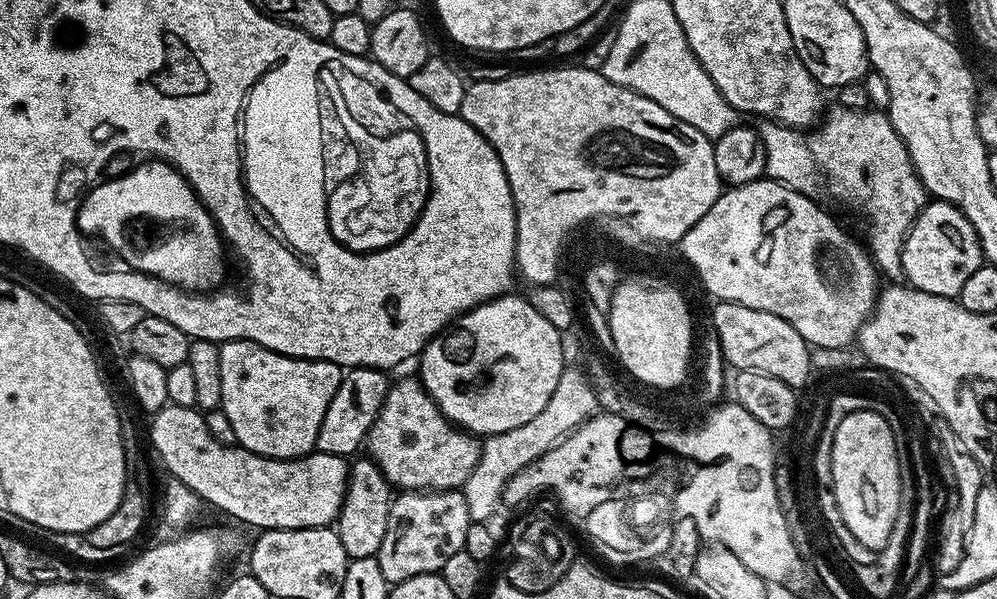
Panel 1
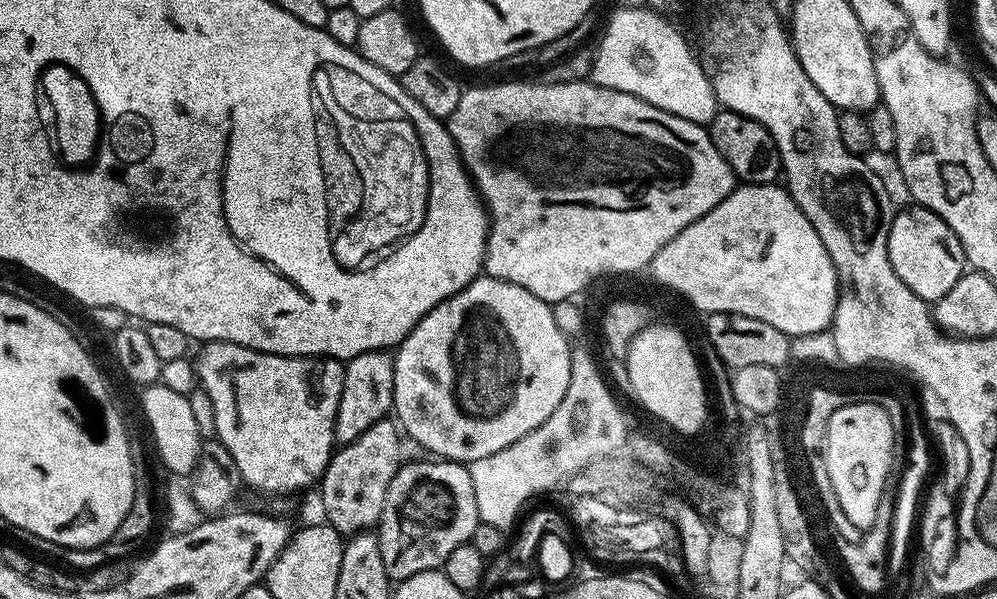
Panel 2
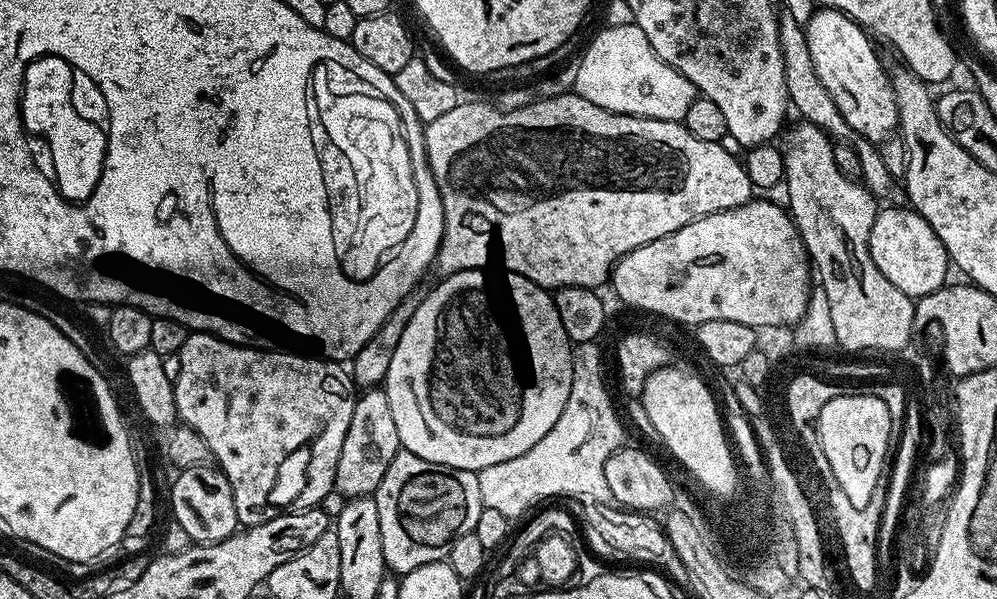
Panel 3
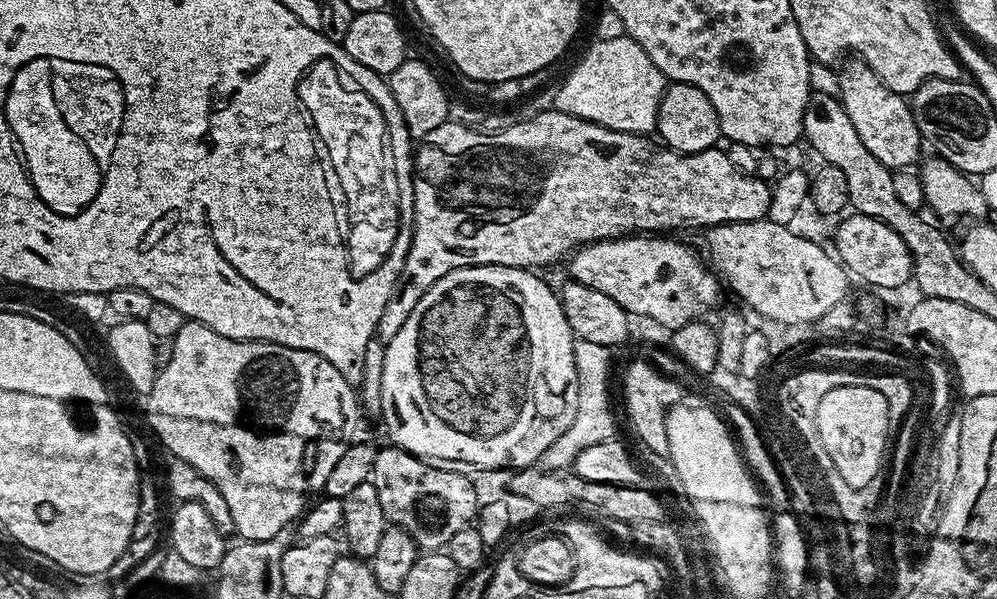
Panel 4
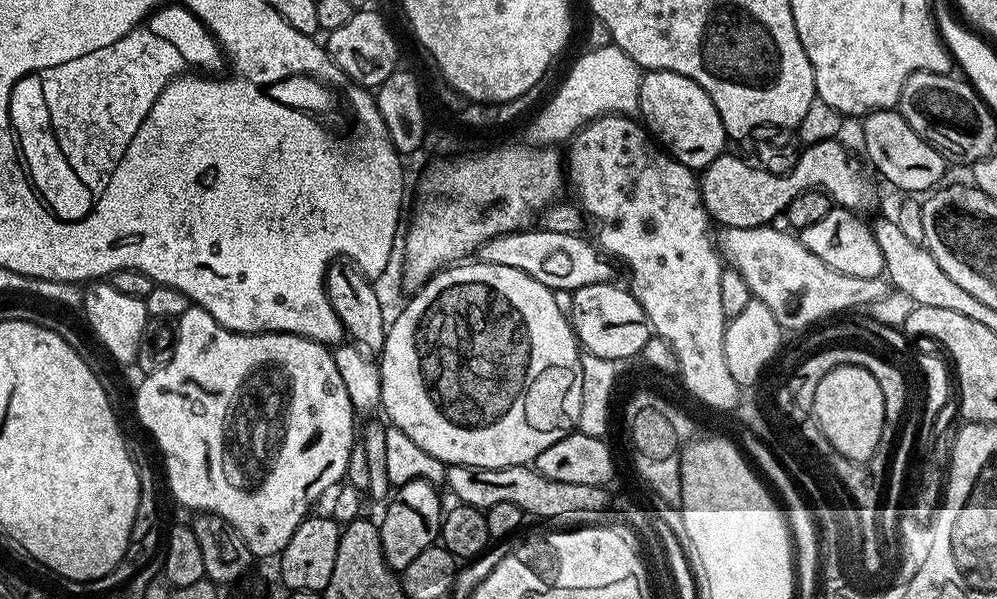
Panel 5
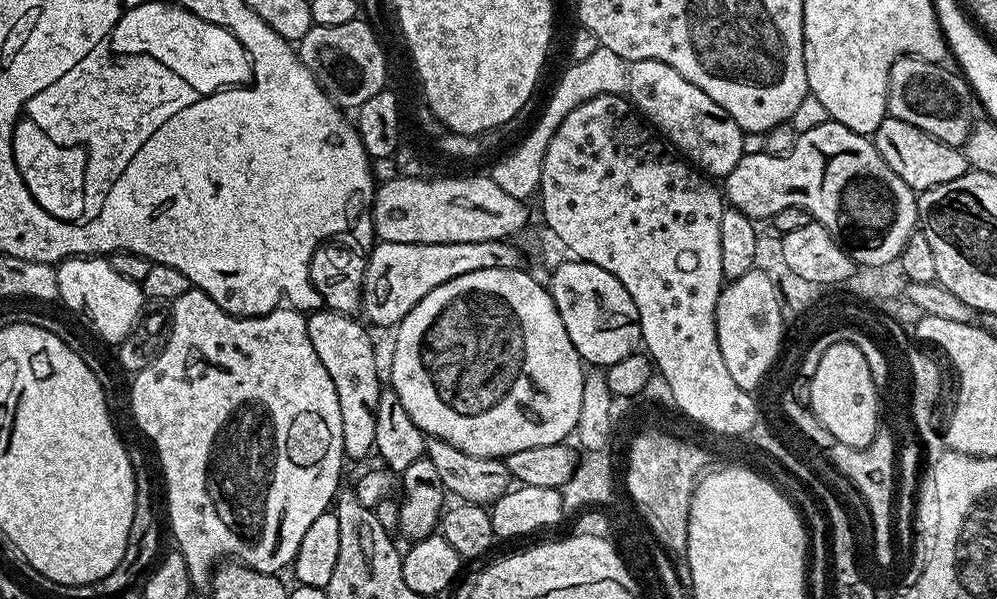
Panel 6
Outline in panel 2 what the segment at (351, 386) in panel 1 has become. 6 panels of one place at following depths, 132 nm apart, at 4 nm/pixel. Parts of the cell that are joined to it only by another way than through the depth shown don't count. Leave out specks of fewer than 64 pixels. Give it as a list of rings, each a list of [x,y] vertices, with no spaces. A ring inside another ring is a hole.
[[[388,350],[358,354],[344,364],[342,398],[338,402],[334,426],[337,445],[343,446],[354,442],[365,434],[370,426],[385,419],[393,411],[395,365],[393,353]]]

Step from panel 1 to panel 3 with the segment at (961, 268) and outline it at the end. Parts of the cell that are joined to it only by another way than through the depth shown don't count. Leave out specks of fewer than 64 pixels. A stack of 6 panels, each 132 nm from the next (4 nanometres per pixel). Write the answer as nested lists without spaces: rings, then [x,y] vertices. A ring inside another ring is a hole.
[[[881,207],[877,211],[868,245],[874,266],[878,266],[878,270],[882,270],[885,278],[894,282],[902,294],[919,298],[945,287],[949,279],[950,261],[946,246],[942,246],[930,222],[926,222],[926,218],[919,216],[911,207]]]

